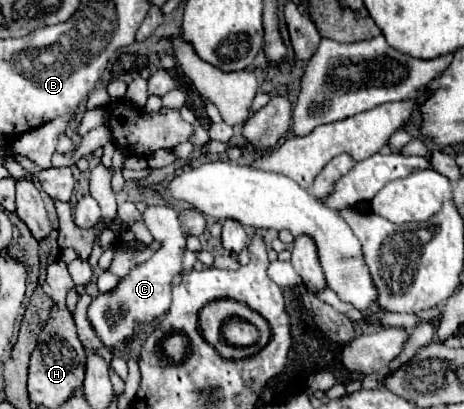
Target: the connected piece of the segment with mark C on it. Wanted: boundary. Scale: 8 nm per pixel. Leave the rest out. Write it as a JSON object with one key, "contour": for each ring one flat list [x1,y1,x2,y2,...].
{"contour":[[148,206,144,212,144,222,162,246,154,252,154,256,142,266,134,268,126,278,120,280,116,290,108,294,100,294,92,300,88,308,88,320,96,332,96,336,104,342,104,346,112,346,116,350,124,350,126,338,132,338,136,324,158,320,170,308,170,290,172,278,182,272,182,258,186,252,186,234,180,228,178,212,170,206]]}

